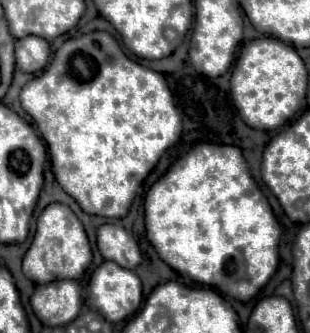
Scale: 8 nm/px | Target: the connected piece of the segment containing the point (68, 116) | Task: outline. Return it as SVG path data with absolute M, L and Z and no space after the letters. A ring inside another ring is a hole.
M93 31L65 41L49 67L23 87L21 105L35 119L49 145L57 183L89 215L109 219L125 217L145 177L181 137L181 115L165 77L129 59L117 39L105 31Z

